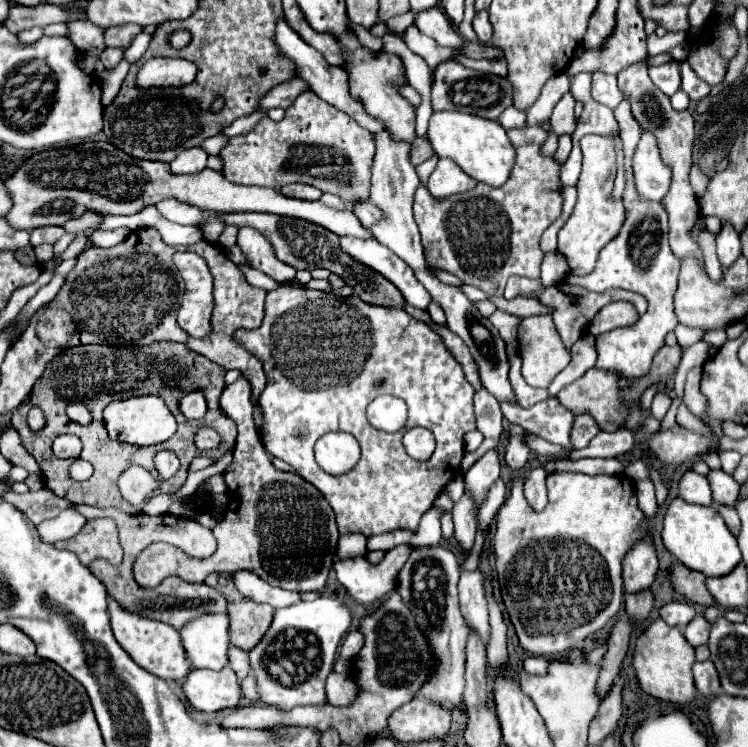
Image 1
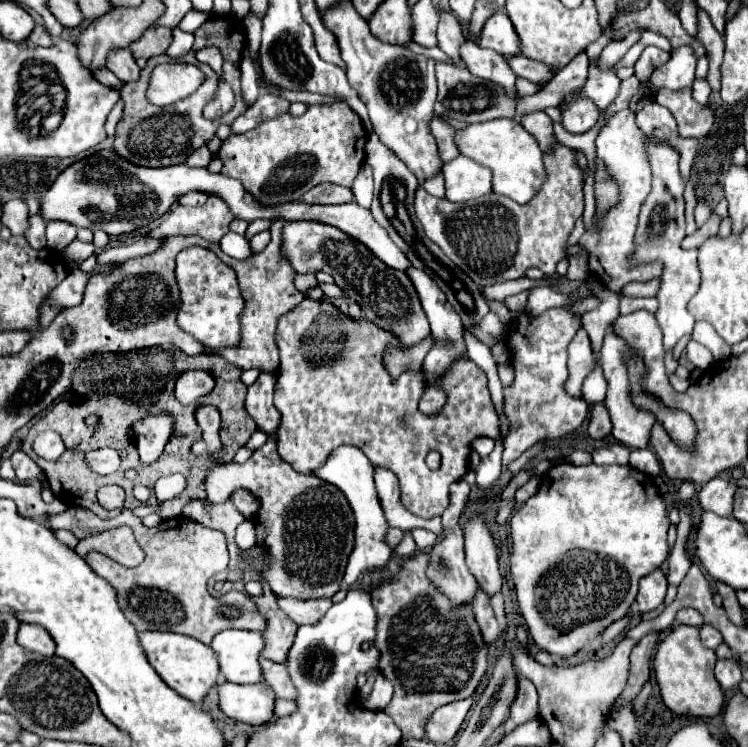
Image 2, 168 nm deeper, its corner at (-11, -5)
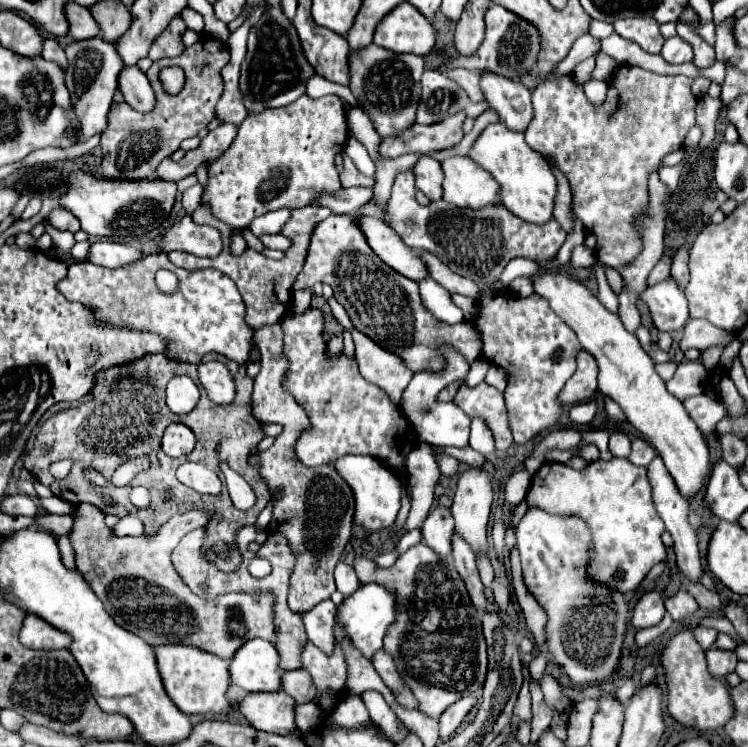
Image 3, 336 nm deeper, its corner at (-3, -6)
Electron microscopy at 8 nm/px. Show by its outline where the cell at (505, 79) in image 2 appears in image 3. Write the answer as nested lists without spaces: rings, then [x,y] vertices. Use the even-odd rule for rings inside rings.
[[[492,70],[480,72],[480,88],[490,108],[500,114],[500,120],[510,130],[524,132],[532,120],[530,90],[522,82],[508,80]]]

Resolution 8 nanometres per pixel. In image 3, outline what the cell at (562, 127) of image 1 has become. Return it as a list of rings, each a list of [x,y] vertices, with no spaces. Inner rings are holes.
[[[592,20],[592,26],[590,26],[590,36],[592,38],[596,38],[596,40],[602,40],[602,38],[606,38],[606,36],[610,36],[614,30],[612,30],[612,24],[604,24],[604,22],[596,22],[596,20]]]

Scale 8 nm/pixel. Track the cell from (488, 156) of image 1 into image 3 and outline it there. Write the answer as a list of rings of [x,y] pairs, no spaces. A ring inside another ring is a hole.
[[[504,122],[488,124],[468,150],[468,156],[474,162],[478,162],[486,172],[490,172],[492,178],[496,178],[500,186],[498,190],[500,202],[518,218],[534,224],[544,224],[548,218],[552,218],[554,194],[556,194],[554,174],[550,166],[544,162],[544,158],[524,142],[522,132],[508,130]]]

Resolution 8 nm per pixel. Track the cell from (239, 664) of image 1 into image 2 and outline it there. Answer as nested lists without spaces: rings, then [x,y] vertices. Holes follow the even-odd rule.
[[[262,659],[260,663],[264,671],[264,681],[276,691],[276,695],[280,699],[296,699],[296,687],[290,683],[286,665],[278,665],[268,659]]]

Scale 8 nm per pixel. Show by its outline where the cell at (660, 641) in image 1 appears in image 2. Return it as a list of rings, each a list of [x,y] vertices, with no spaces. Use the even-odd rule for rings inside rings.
[[[680,625],[672,629],[666,639],[658,645],[654,657],[654,673],[660,685],[666,707],[678,715],[690,717],[716,717],[726,701],[726,693],[714,677],[716,653],[702,645],[700,627]]]

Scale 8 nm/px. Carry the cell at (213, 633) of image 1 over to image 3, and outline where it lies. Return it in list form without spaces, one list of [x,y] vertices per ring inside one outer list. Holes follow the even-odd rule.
[[[248,640],[230,658],[230,684],[246,692],[280,690],[278,652],[268,640]]]

